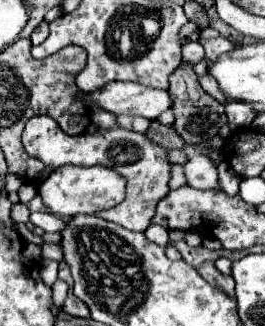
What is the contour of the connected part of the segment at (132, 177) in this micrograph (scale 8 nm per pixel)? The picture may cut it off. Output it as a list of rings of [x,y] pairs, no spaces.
[[[33,116],[23,130],[23,148],[29,156],[43,162],[49,172],[55,172],[65,164],[77,164],[77,166],[101,164],[121,174],[127,180],[127,198],[119,206],[99,212],[97,216],[133,232],[145,232],[145,228],[151,224],[157,202],[169,194],[167,184],[169,184],[171,164],[167,162],[167,150],[149,142],[145,134],[129,132],[125,128],[113,128],[113,130],[99,130],[95,134],[69,136],[59,128],[59,124],[53,118]]]

